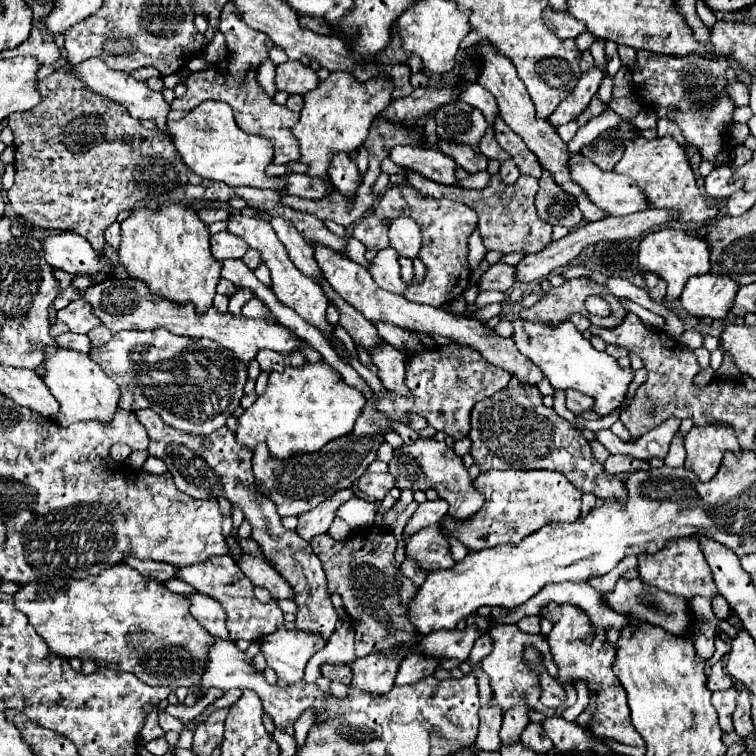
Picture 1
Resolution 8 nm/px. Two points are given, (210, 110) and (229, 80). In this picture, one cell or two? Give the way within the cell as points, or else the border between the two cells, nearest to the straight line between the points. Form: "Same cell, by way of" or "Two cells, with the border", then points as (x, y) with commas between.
Two cells, with the border (188, 112), (206, 100), (217, 100), (229, 104), (232, 107), (236, 124), (244, 132), (263, 136), (273, 144), (273, 160)

